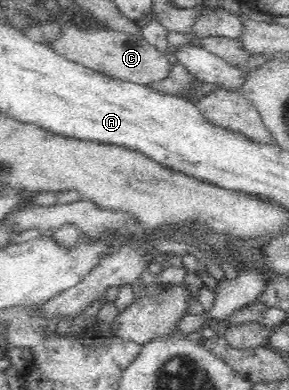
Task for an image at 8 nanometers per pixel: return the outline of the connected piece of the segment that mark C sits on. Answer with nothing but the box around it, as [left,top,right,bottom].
[47,21,174,85]

